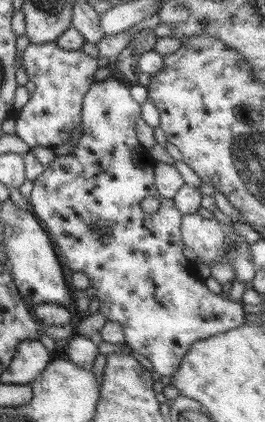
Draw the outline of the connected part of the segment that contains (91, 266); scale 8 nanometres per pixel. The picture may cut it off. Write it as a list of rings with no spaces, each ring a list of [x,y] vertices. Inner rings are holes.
[[[109,77],[106,80],[92,83],[83,99],[80,126],[83,129],[83,136],[78,139],[73,153],[55,156],[53,162],[46,165],[43,174],[35,179],[29,200],[29,208],[43,223],[51,242],[57,248],[57,252],[63,260],[65,268],[69,272],[83,271],[83,273],[87,273],[90,278],[90,285],[97,289],[96,296],[101,302],[99,312],[103,312],[109,321],[119,322],[123,326],[126,344],[132,351],[144,355],[150,361],[155,372],[161,376],[173,377],[173,373],[180,368],[183,356],[189,351],[193,343],[199,339],[207,339],[219,333],[225,333],[236,327],[241,327],[246,321],[246,313],[243,310],[243,303],[241,301],[233,302],[233,300],[223,299],[221,294],[211,292],[205,285],[205,279],[197,270],[197,262],[193,262],[183,255],[185,243],[182,239],[181,222],[184,215],[177,209],[174,200],[161,197],[157,186],[155,186],[154,168],[157,162],[138,141],[135,124],[137,124],[137,120],[141,116],[141,105],[132,99],[129,92],[130,86],[131,84],[127,82],[122,83],[115,77]],[[145,197],[155,197],[160,201],[160,206],[156,212],[152,214],[143,212],[141,201]]]

